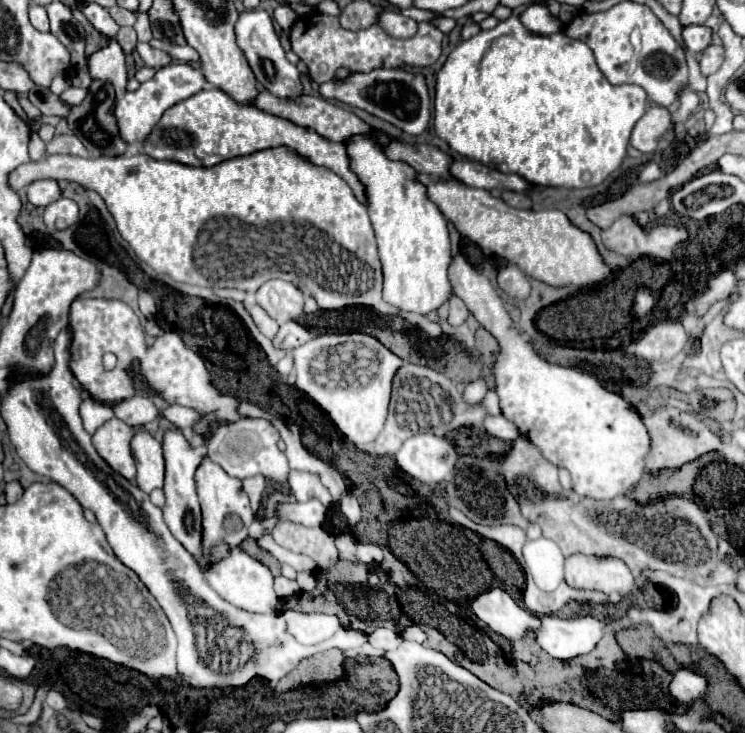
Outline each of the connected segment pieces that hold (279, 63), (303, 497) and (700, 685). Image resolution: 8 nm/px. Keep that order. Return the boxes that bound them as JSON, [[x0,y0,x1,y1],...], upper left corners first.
[[235,10,303,98],[289,472,333,506],[667,668,707,704]]

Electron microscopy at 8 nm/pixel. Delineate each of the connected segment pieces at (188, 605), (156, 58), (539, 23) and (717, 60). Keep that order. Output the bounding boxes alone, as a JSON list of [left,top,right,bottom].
[[1,328,311,688],[137,42,171,68],[519,4,563,34],[699,44,725,76]]

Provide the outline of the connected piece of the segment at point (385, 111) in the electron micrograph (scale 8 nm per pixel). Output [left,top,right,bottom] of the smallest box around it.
[319,68,431,136]

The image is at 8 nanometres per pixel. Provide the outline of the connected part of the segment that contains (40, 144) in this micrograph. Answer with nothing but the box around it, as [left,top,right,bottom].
[29,134,45,160]

